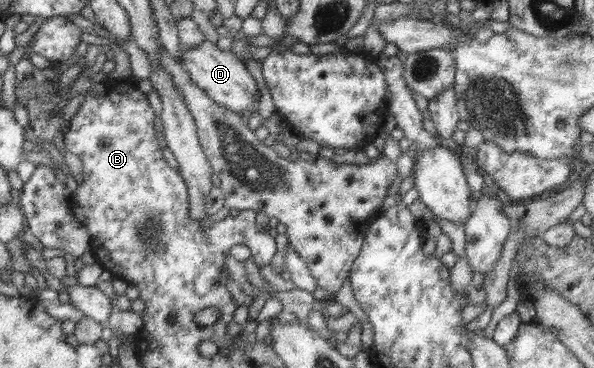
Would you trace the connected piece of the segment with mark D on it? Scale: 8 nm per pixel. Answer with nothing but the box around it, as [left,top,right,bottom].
[179,40,260,113]

